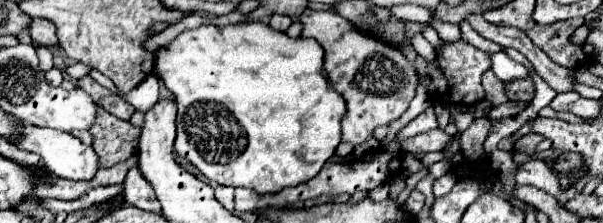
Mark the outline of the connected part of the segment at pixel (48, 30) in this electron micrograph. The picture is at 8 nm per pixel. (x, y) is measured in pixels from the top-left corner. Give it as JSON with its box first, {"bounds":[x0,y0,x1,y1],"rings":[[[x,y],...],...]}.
{"bounds":[28,17,58,47],"rings":[[[32,17],[30,25],[28,25],[28,33],[36,43],[40,43],[44,47],[58,45],[58,39],[54,37],[54,25],[50,25],[50,21],[46,21],[46,19]]]}

